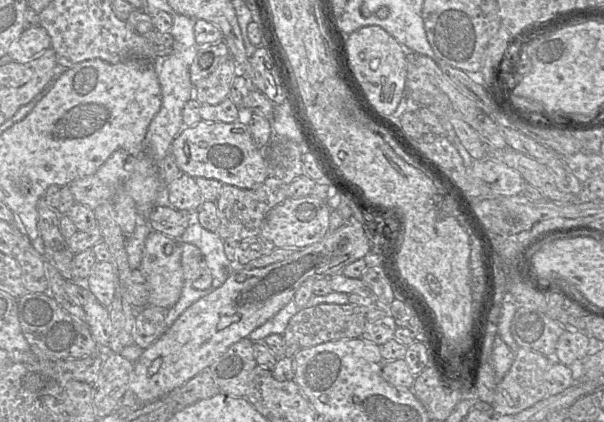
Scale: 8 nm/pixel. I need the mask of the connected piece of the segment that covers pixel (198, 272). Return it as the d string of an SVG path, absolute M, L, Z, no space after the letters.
M182 243L181 267L184 281L190 282L192 287L204 290L211 286L212 273L196 246Z

